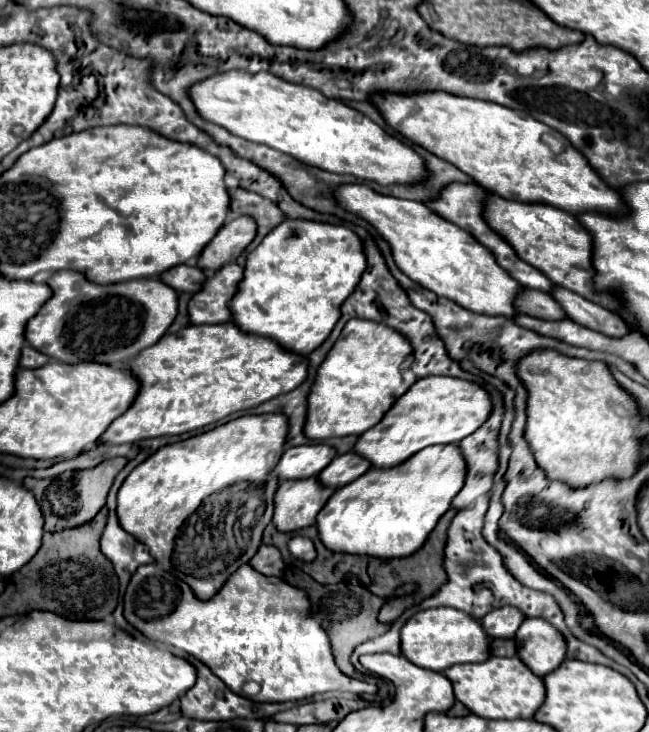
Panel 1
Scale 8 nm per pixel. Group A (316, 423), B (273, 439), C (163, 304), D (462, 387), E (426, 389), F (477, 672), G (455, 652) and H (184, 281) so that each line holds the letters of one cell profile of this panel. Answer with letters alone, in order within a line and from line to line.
A
B
C
D E
F
G
H

